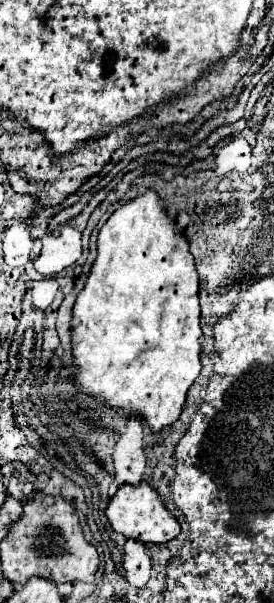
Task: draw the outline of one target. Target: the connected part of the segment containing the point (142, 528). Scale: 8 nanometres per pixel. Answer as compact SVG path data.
M140 482L138 486L122 484L118 488L118 494L110 500L110 504L106 508L106 516L116 532L124 534L126 538L136 538L146 544L168 542L180 534L180 522L164 506L158 490L148 482Z

